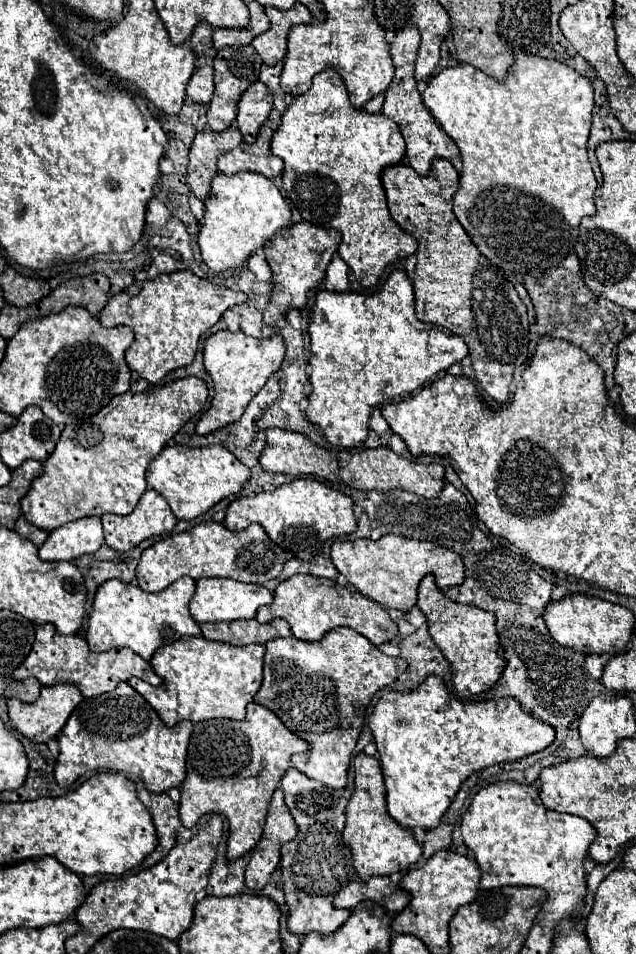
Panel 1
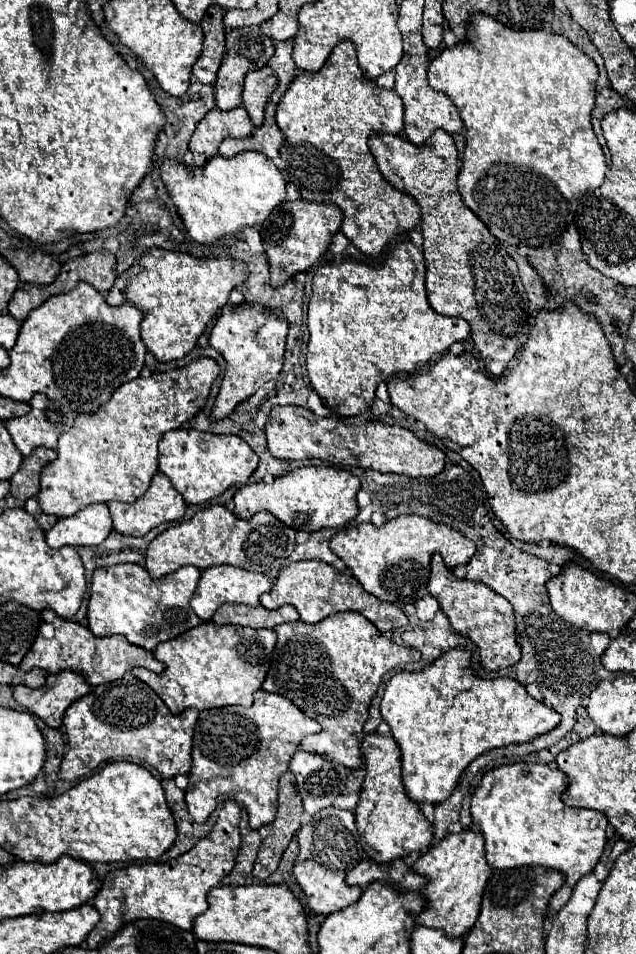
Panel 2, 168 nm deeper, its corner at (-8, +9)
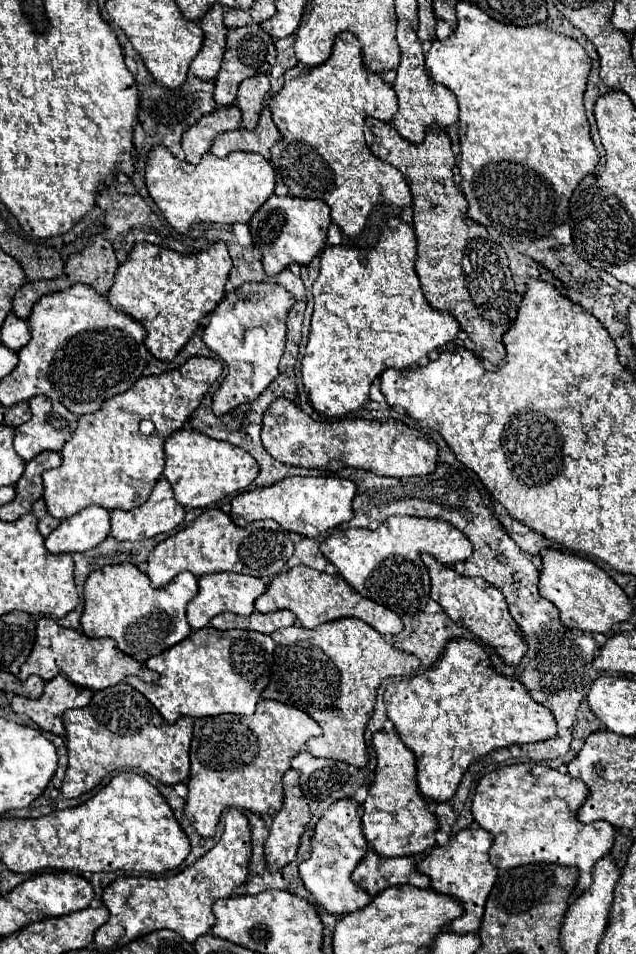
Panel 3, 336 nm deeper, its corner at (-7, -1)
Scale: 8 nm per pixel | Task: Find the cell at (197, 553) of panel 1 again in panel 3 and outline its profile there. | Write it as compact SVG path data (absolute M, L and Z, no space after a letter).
M210 507L192 525L170 535L152 549L146 561L146 573L152 581L152 587L168 585L182 571L190 571L196 577L218 571L234 571L268 581L282 571L292 551L294 543L290 539L290 533L284 531L276 521L266 519L254 521L248 527L238 527L226 513Z

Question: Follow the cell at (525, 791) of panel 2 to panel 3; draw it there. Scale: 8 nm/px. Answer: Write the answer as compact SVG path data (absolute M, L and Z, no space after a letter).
M518 763L484 775L472 799L472 815L482 829L494 835L494 845L490 849L492 865L498 869L514 869L526 863L576 865L580 869L580 877L578 877L574 895L580 895L582 891L586 891L586 887L590 887L590 881L592 881L594 863L612 849L614 833L616 833L616 829L604 821L594 821L590 825L584 825L578 821L578 809L586 801L588 793L590 791L584 781L538 763Z

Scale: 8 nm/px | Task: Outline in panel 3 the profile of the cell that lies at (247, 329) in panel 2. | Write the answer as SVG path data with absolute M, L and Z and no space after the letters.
M252 281L252 283L244 283L232 293L226 293L226 297L218 303L218 307L208 315L208 325L204 327L202 341L214 353L218 353L228 365L228 375L224 377L212 403L212 411L216 415L224 415L242 403L250 403L258 399L258 395L278 377L278 361L284 355L284 345L286 345L286 317L292 305L294 305L292 293L288 293L278 283L254 283Z

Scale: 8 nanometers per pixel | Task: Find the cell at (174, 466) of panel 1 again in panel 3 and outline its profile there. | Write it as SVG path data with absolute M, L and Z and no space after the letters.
M178 429L174 431L166 443L166 467L164 477L170 481L176 501L184 507L210 507L222 497L244 491L258 477L260 467L254 457L250 457L244 449L234 447L224 441L216 441L198 431Z

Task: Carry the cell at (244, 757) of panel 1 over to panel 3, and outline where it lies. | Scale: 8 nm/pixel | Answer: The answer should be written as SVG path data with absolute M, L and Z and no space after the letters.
M260 699L256 713L250 717L216 715L194 721L190 747L192 773L188 779L188 797L184 813L202 837L216 829L222 809L236 807L258 815L272 815L282 807L282 775L290 769L290 759L300 753L306 741L322 735L320 725L292 705Z

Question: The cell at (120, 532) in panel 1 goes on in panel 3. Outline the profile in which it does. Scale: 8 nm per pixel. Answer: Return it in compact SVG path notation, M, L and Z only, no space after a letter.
M160 477L158 483L152 489L152 495L148 497L148 501L132 511L110 511L110 535L118 541L140 541L140 539L150 539L158 533L172 533L184 519L186 511L184 507L174 499L172 493L172 485L168 483L166 477Z

